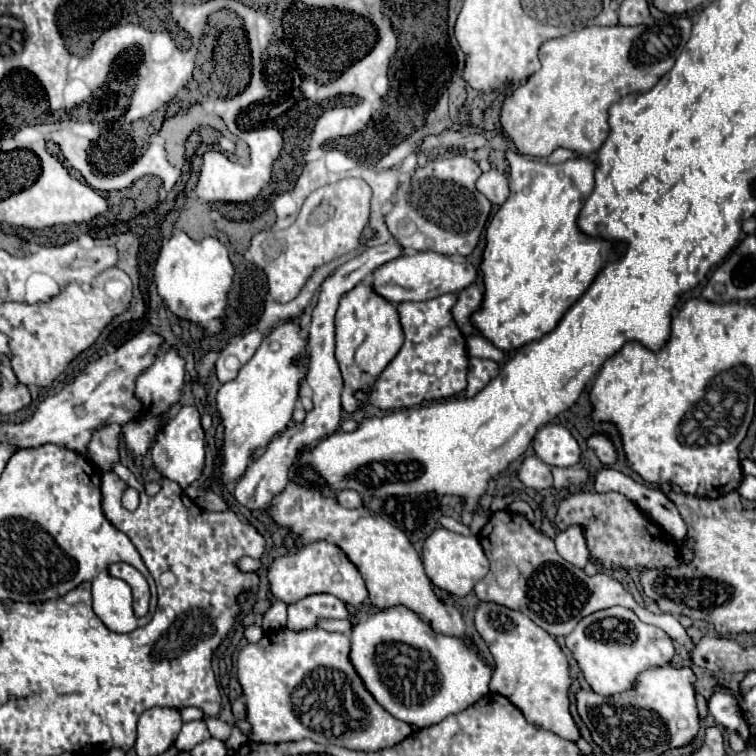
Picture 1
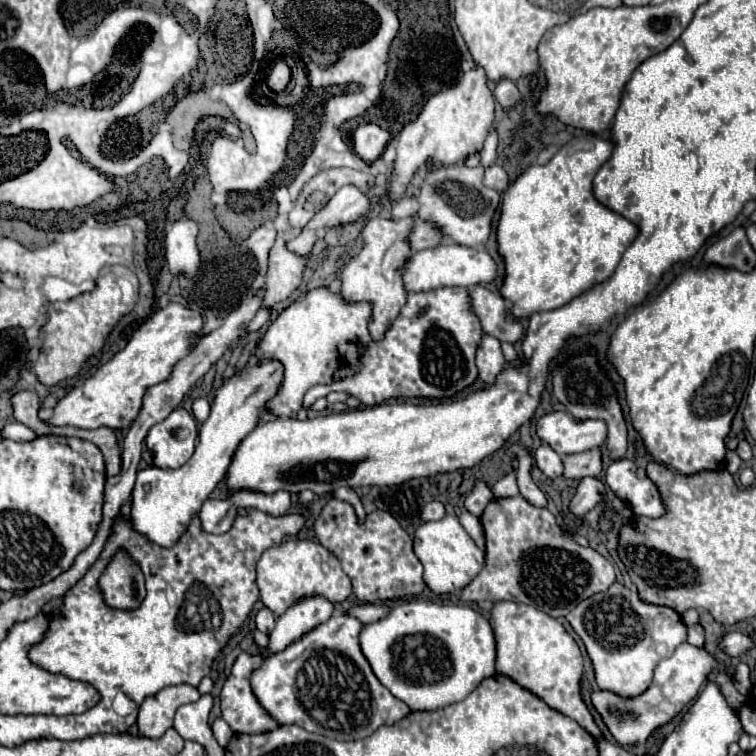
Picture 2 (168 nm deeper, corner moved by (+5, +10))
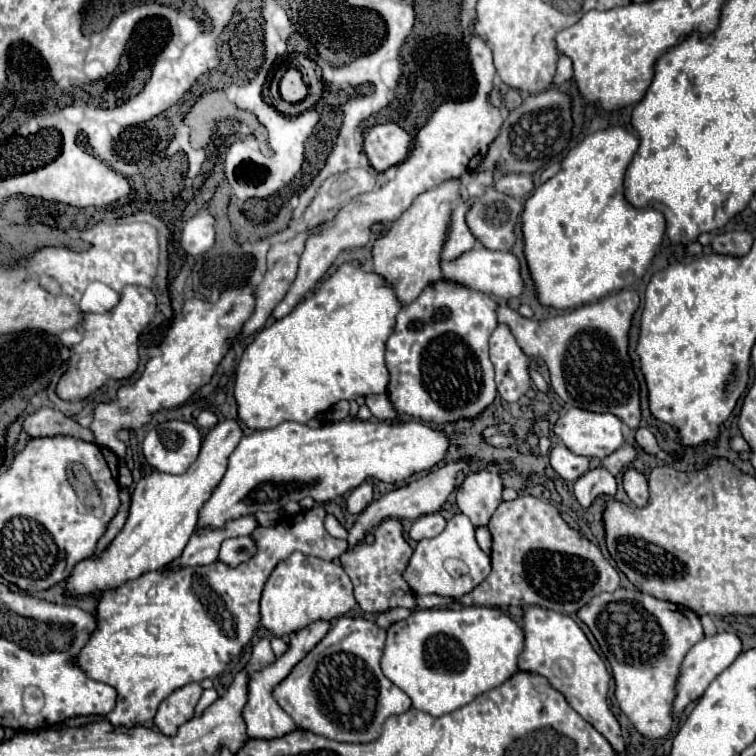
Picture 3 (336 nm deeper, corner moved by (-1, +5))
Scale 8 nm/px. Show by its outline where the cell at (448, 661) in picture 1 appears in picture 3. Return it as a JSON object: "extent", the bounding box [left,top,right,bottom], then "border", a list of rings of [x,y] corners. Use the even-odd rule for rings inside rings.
{"extent":[380,609,522,717],"border":[[[414,609],[408,619],[388,629],[380,667],[412,699],[414,709],[440,717],[468,705],[480,693],[512,677],[518,671],[516,661],[522,647],[520,625],[500,609]]]}

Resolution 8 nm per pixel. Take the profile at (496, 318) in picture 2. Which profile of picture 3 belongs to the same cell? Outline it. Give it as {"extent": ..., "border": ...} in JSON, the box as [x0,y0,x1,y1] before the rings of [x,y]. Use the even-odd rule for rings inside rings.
{"extent":[496,289,640,429],"border":[[[624,289],[620,293],[608,295],[596,303],[588,303],[578,307],[576,311],[556,315],[546,321],[534,321],[522,317],[518,311],[510,309],[508,305],[498,305],[496,315],[498,323],[506,325],[520,349],[530,357],[542,357],[550,371],[550,387],[554,393],[564,401],[566,407],[580,407],[594,413],[612,413],[616,415],[626,427],[638,429],[640,423],[640,385],[636,381],[630,357],[628,357],[628,331],[634,311],[638,309],[638,293],[632,289]]]}

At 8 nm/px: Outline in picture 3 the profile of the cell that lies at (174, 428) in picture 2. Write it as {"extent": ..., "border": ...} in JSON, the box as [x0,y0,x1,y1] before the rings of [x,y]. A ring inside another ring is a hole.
{"extent":[144,421,200,473],"border":[[[166,421],[144,439],[146,461],[162,473],[184,473],[200,451],[200,433],[192,423]]]}

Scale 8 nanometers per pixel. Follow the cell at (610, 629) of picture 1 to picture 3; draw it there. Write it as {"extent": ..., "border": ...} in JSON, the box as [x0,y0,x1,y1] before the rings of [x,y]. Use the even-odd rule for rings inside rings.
{"extent":[578,589,704,739],"border":[[[616,589],[612,593],[600,593],[596,595],[590,603],[586,603],[580,611],[578,617],[588,625],[592,635],[596,637],[600,651],[606,655],[612,675],[614,675],[614,697],[620,705],[620,709],[628,715],[632,725],[636,727],[638,733],[658,739],[664,737],[670,727],[672,727],[672,701],[674,701],[674,685],[676,685],[676,675],[680,669],[680,663],[688,649],[704,639],[700,619],[694,611],[688,607],[680,607],[668,601],[660,601],[648,593],[634,591],[634,589]]]}

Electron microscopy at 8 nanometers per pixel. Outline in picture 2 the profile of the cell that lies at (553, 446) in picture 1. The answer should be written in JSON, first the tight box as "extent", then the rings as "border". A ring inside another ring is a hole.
{"extent":[536,412,606,454],"border":[[[550,412],[536,422],[538,436],[558,454],[576,454],[606,442],[606,422],[598,418],[576,420],[568,412]]]}

